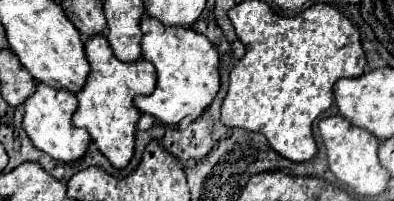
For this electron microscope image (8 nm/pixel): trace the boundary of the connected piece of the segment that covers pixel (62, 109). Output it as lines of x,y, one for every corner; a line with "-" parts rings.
36,82
36,90
26,98
24,106
24,130
32,144
50,154
54,160
78,160
90,142
90,136
86,130
80,130
72,126
72,112
76,110
76,94
64,88
54,88
42,82

